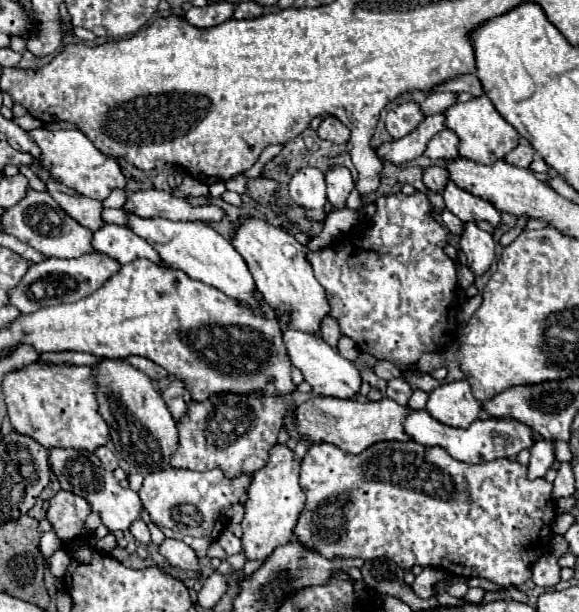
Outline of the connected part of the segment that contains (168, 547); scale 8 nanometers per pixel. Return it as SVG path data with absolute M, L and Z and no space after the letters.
M166 538L162 542L162 546L158 546L160 554L168 558L168 562L176 568L182 568L182 570L192 570L192 572L200 572L200 562L198 562L198 556L194 554L194 550L190 546L186 546L184 542L180 540L170 540Z

